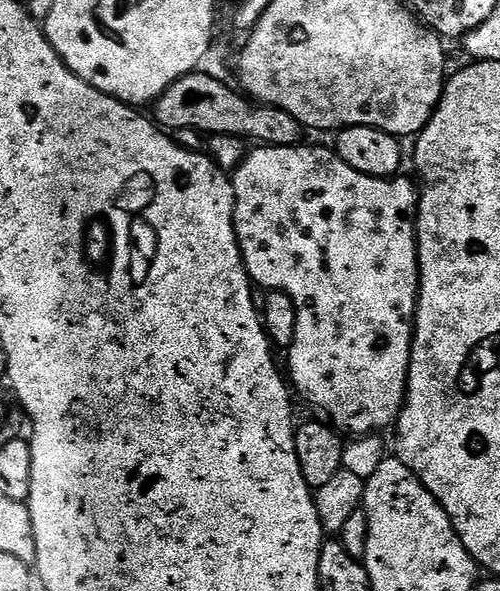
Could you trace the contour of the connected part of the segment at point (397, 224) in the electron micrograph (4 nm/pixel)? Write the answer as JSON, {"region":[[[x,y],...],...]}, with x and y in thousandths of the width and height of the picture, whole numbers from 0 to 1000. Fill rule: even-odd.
{"region":[[[602,244],[596,247],[532,247],[514,245],[500,259],[488,266],[488,276],[462,296],[464,316],[468,318],[468,332],[472,333],[472,404],[480,408],[480,425],[488,435],[488,452],[496,457],[496,467],[504,472],[514,486],[530,484],[530,492],[570,491],[584,503],[596,528],[596,548],[588,562],[588,575],[582,585],[574,587],[576,599],[576,626],[580,646],[594,662],[602,660],[628,685],[652,699],[664,701],[662,712],[670,716],[682,729],[698,728],[704,738],[750,736],[754,731],[766,731],[776,719],[782,723],[786,716],[798,709],[800,694],[808,689],[808,667],[816,660],[816,624],[820,623],[820,602],[824,601],[824,560],[828,557],[828,540],[832,535],[832,508],[840,501],[840,442],[832,431],[832,365],[836,360],[836,321],[824,308],[810,298],[794,298],[790,301],[750,301],[748,298],[724,298],[724,291],[708,291],[708,284],[700,284],[700,277],[692,277],[678,267],[664,250],[634,250],[622,244]]]}

